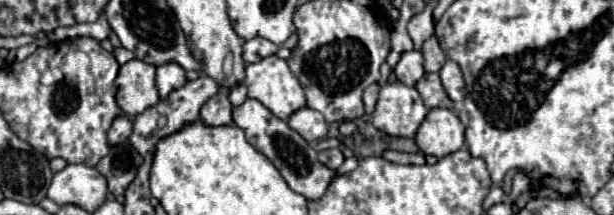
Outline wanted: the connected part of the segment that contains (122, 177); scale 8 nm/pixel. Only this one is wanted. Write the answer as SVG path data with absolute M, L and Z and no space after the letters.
M130 143L112 147L106 157L100 159L96 169L106 177L108 191L114 195L122 195L126 187L136 177L136 169L142 163L142 157L130 147Z

